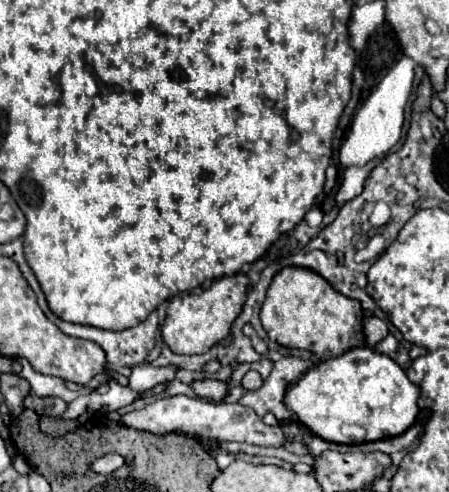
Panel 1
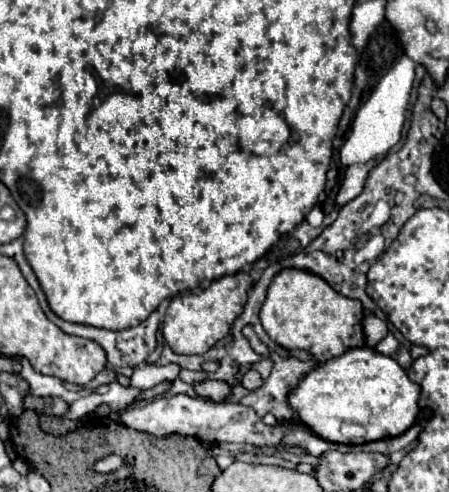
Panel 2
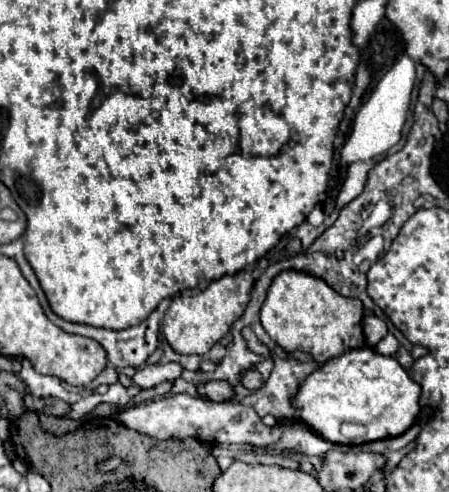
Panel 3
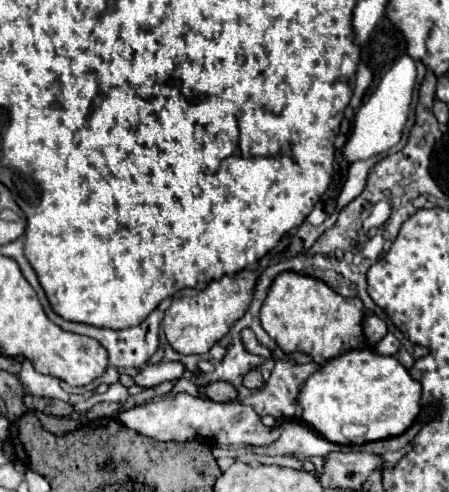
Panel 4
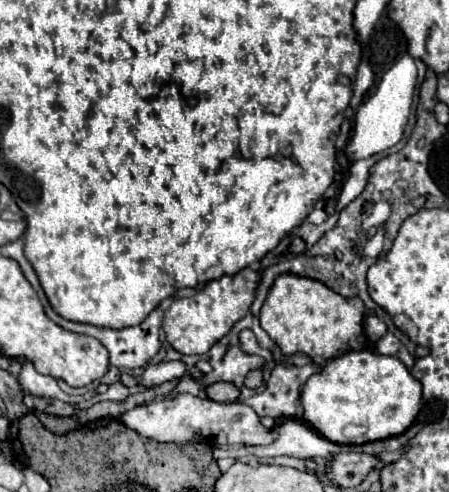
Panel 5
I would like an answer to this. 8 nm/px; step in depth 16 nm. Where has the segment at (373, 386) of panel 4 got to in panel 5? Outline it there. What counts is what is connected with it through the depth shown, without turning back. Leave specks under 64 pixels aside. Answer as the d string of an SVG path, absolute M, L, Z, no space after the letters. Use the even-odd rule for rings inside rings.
M352 350L334 358L320 372L312 374L300 392L300 404L304 408L302 418L324 438L336 444L366 444L406 432L422 408L420 400L422 386L412 378L406 366L394 356L382 356L372 350Z

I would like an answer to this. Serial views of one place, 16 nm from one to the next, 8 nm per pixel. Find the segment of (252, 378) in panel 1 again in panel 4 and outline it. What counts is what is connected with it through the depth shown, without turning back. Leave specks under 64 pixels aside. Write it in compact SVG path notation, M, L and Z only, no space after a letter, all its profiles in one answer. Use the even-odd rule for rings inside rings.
M250 370L246 376L244 376L244 386L250 388L250 390L258 390L262 386L262 374L258 370Z

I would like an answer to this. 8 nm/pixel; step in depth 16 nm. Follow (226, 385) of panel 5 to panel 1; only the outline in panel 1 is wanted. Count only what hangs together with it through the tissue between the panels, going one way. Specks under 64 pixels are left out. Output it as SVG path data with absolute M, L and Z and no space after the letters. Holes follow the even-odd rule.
M204 378L204 380L194 380L192 384L192 390L196 396L200 398L212 398L212 400L222 400L228 392L228 386L226 382L220 382L220 380L210 380L210 378Z

